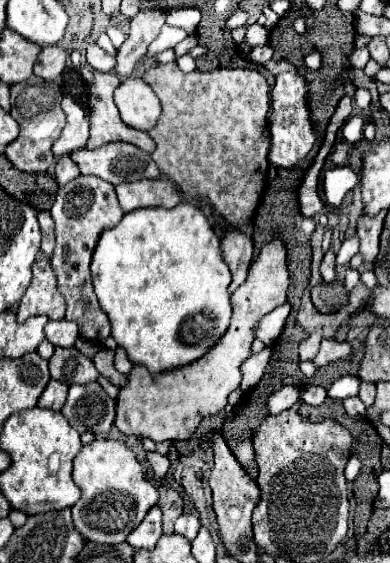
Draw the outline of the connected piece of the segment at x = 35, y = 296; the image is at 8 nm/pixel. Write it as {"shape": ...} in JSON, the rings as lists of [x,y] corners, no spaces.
{"shape":[[[40,256],[32,264],[32,282],[20,298],[16,318],[24,322],[28,316],[44,314],[50,320],[64,318],[64,298],[58,292],[56,276],[46,256]]]}

